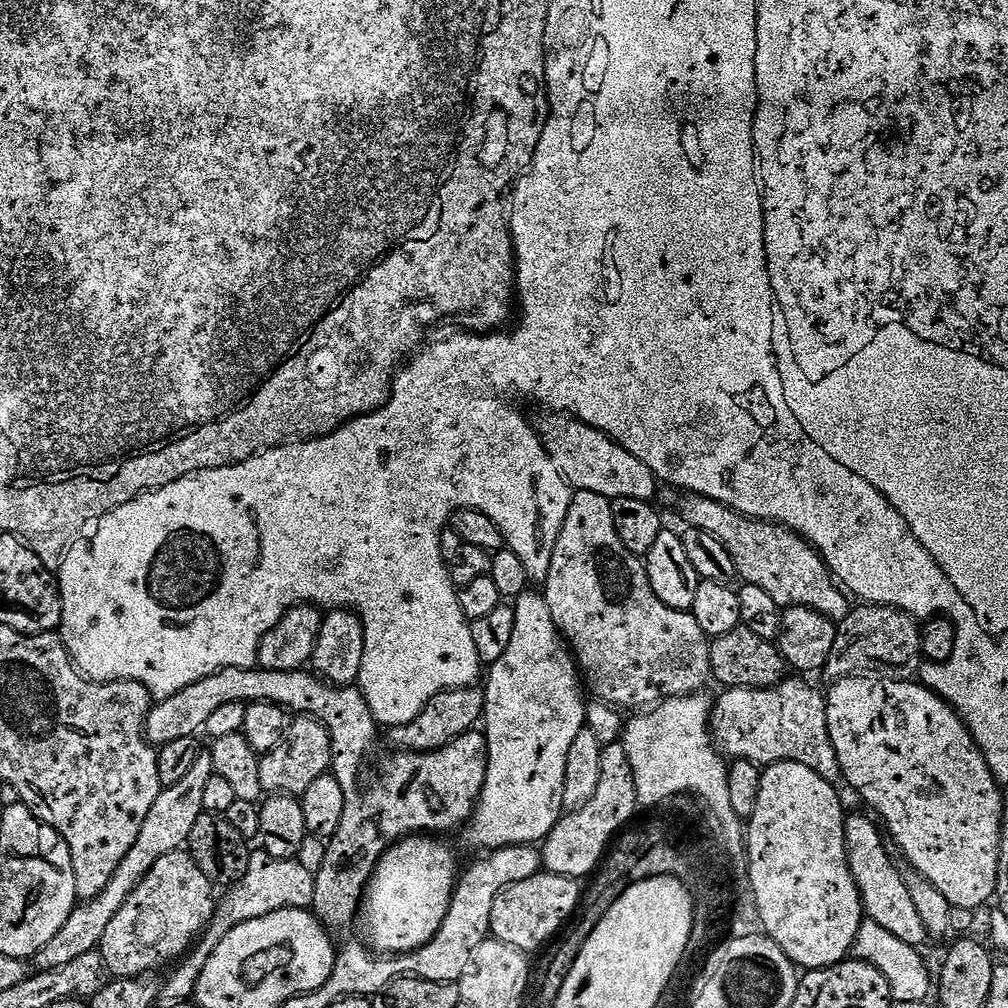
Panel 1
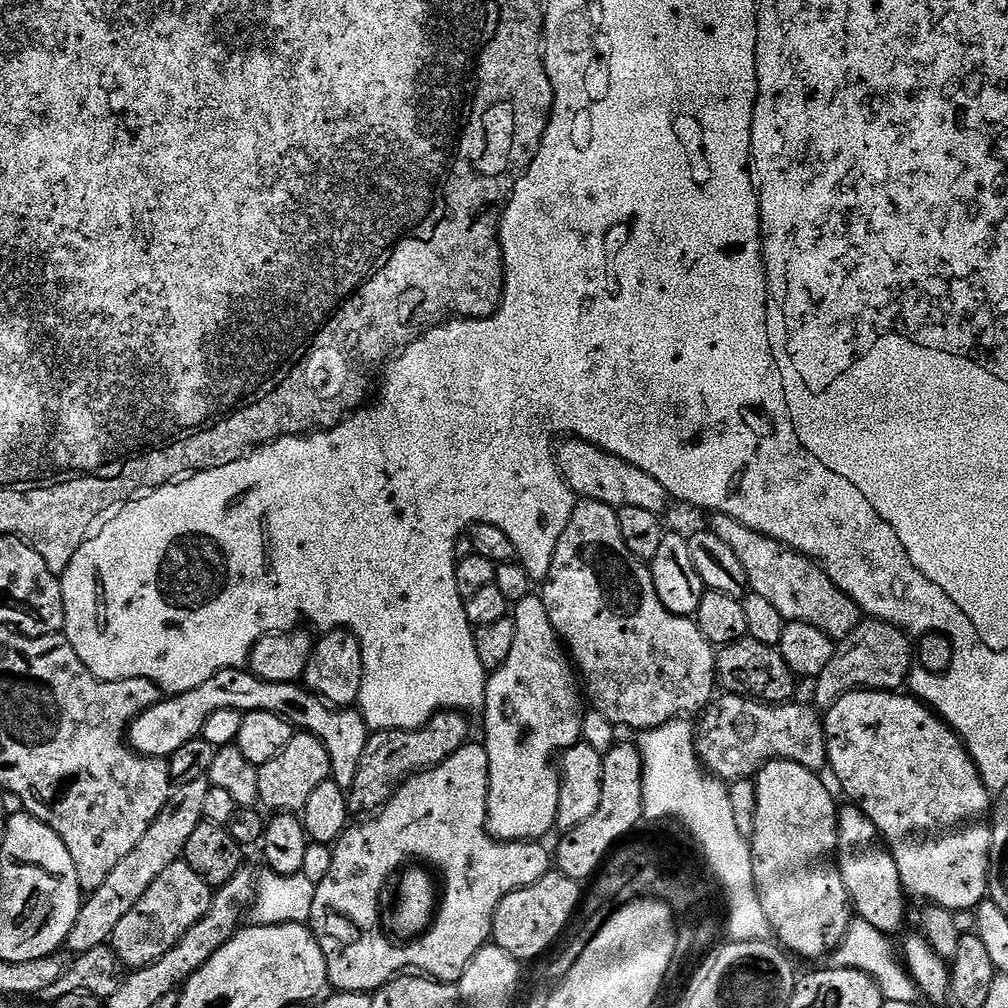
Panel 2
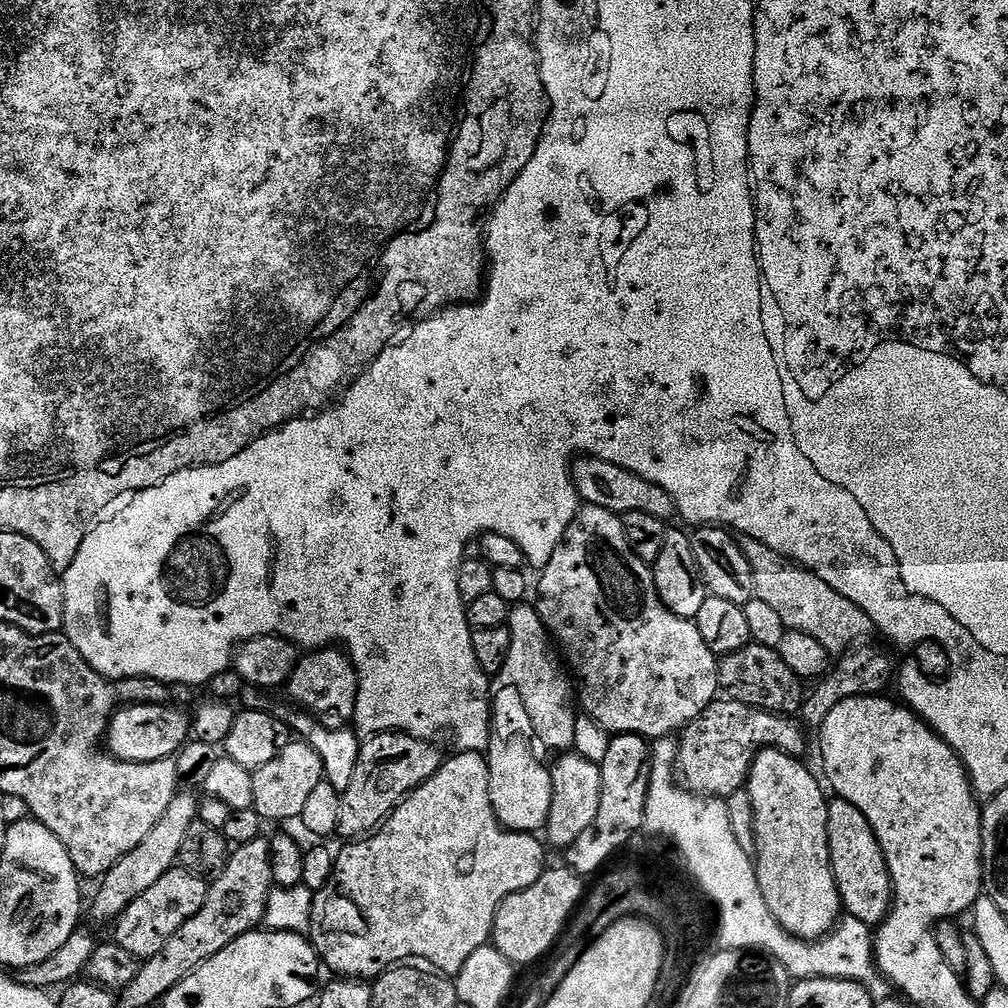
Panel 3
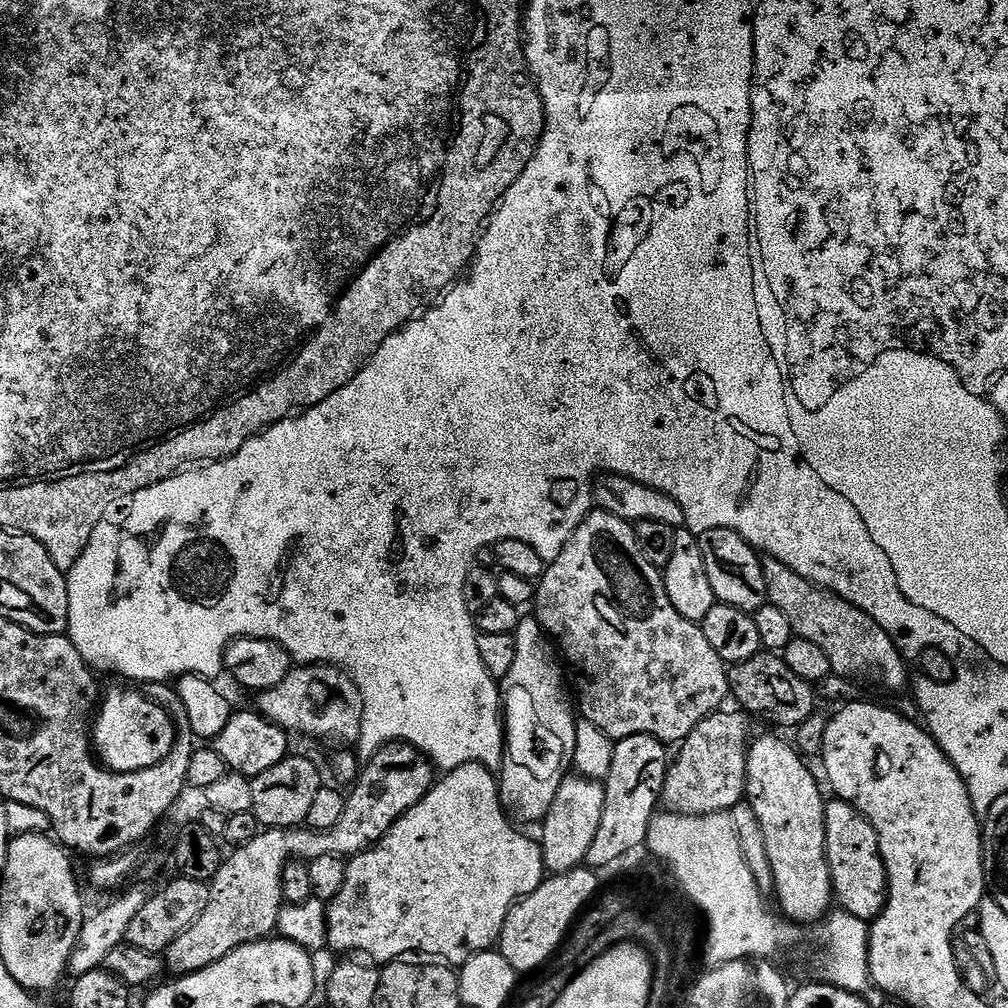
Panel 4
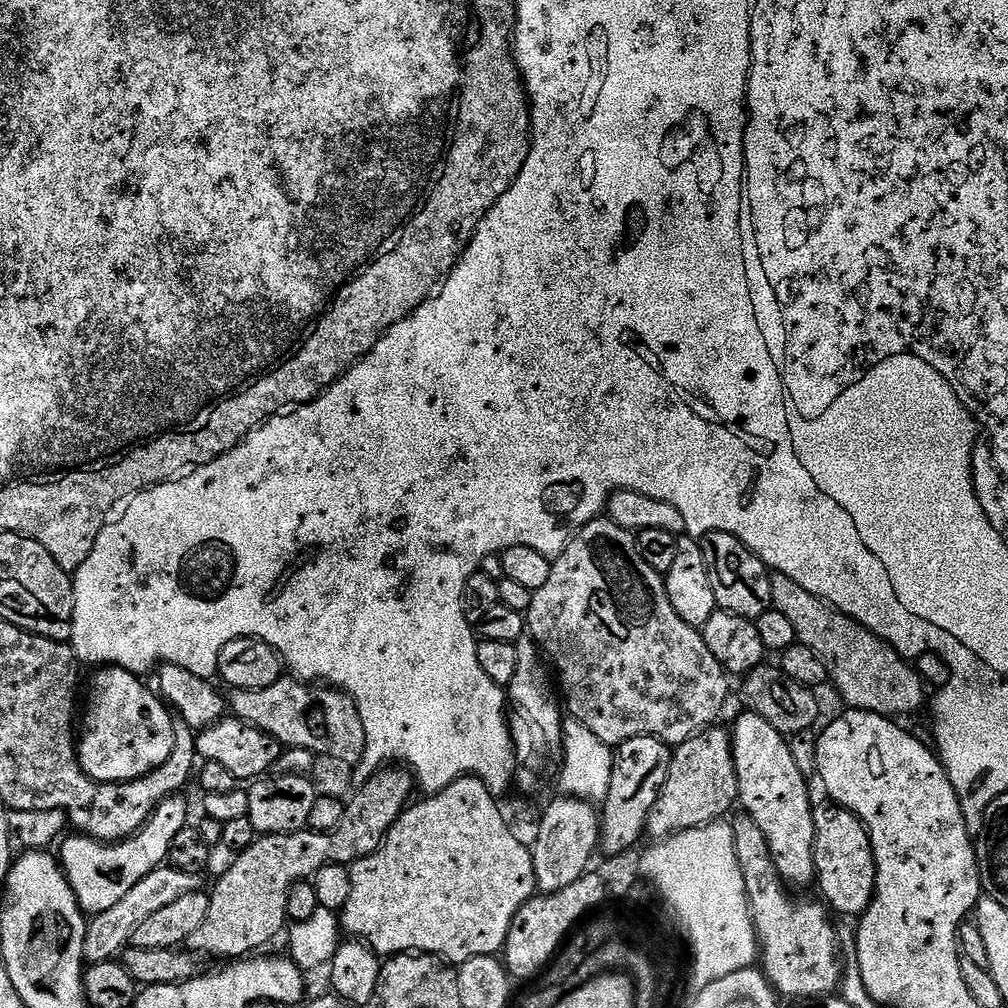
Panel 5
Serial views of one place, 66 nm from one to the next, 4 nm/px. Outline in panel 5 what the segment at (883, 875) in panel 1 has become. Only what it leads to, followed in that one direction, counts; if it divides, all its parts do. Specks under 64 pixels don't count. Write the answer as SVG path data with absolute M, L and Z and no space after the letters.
M835 802L817 803L814 814L814 862L815 883L820 884L823 903L833 913L859 918L876 893L876 863L868 828L848 808L841 808Z

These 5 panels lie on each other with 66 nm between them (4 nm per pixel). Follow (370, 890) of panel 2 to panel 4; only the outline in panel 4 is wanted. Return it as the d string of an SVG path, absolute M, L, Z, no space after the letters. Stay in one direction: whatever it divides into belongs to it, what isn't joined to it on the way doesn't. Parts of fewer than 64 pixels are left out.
M467 764L458 766L453 772L443 773L433 783L431 790L413 808L406 810L406 814L402 814L402 818L398 818L398 822L394 822L392 829L380 839L379 844L369 848L367 852L359 852L357 856L353 856L347 861L346 882L340 893L326 904L328 913L327 947L333 948L336 952L344 952L340 954L359 954L372 962L391 962L411 957L411 952L425 952L428 955L425 957L439 958L452 966L463 966L471 956L489 951L499 941L500 931L506 922L508 911L523 896L534 894L534 890L538 890L538 886L546 878L544 852L540 849L539 843L533 837L531 840L530 837L516 832L515 826L517 827L501 805L500 786L493 769L481 764Z

